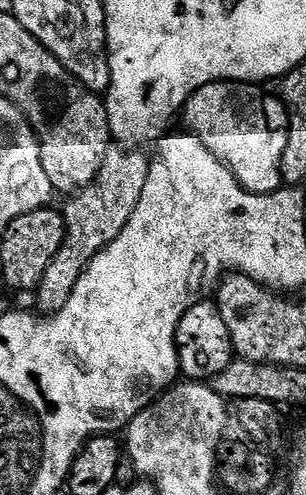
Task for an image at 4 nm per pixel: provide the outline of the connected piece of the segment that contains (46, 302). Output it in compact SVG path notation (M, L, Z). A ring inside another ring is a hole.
M110 147L97 177L86 188L66 199L69 201L66 202L65 208L63 207L65 241L63 246L59 246L59 254L51 258L47 274L43 274L41 283L35 289L37 304L42 308L42 313L56 314L63 306L67 306L67 298L71 298L89 263L107 245L115 242L115 238L119 238L123 226L127 226L131 214L135 214L135 206L139 206L139 198L143 194L143 186L147 186L149 173L150 157L141 152L144 151Z

